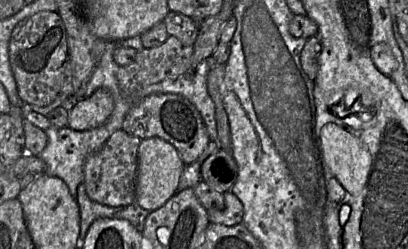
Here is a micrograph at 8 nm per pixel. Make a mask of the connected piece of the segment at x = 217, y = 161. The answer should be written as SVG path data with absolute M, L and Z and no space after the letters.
M222 148L211 154L201 165L203 181L215 190L230 191L238 178L238 165L232 153Z

